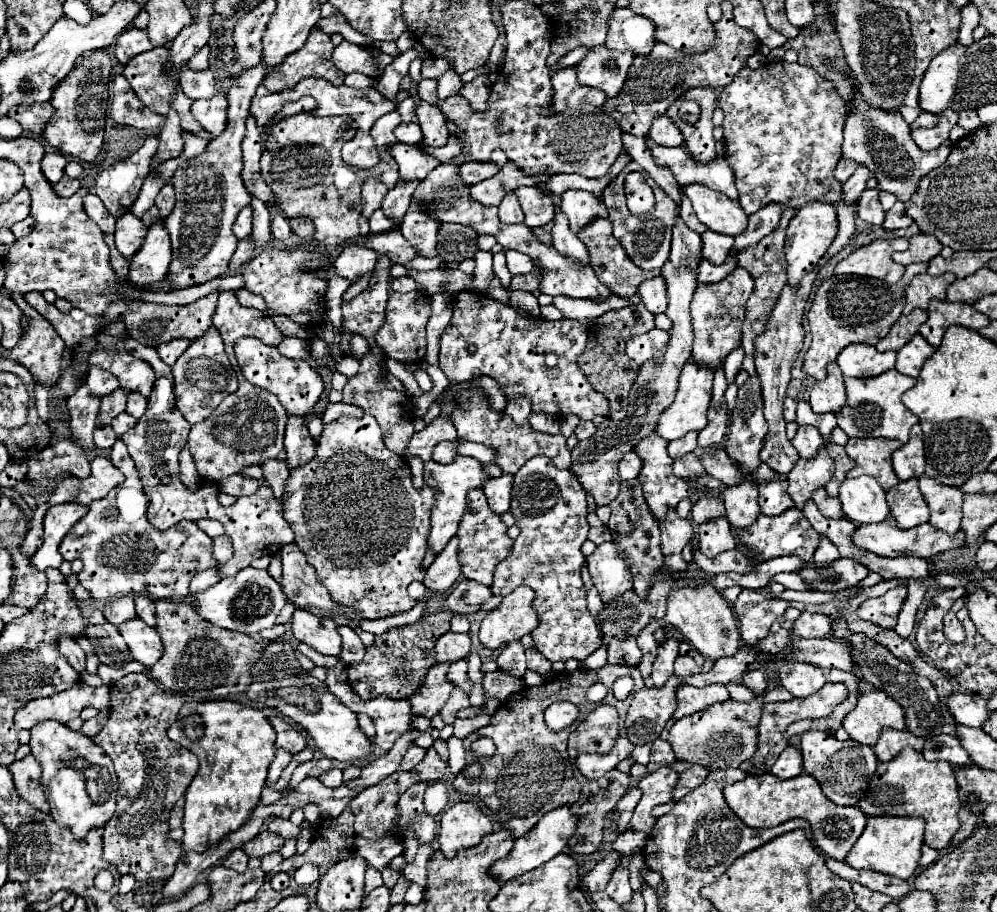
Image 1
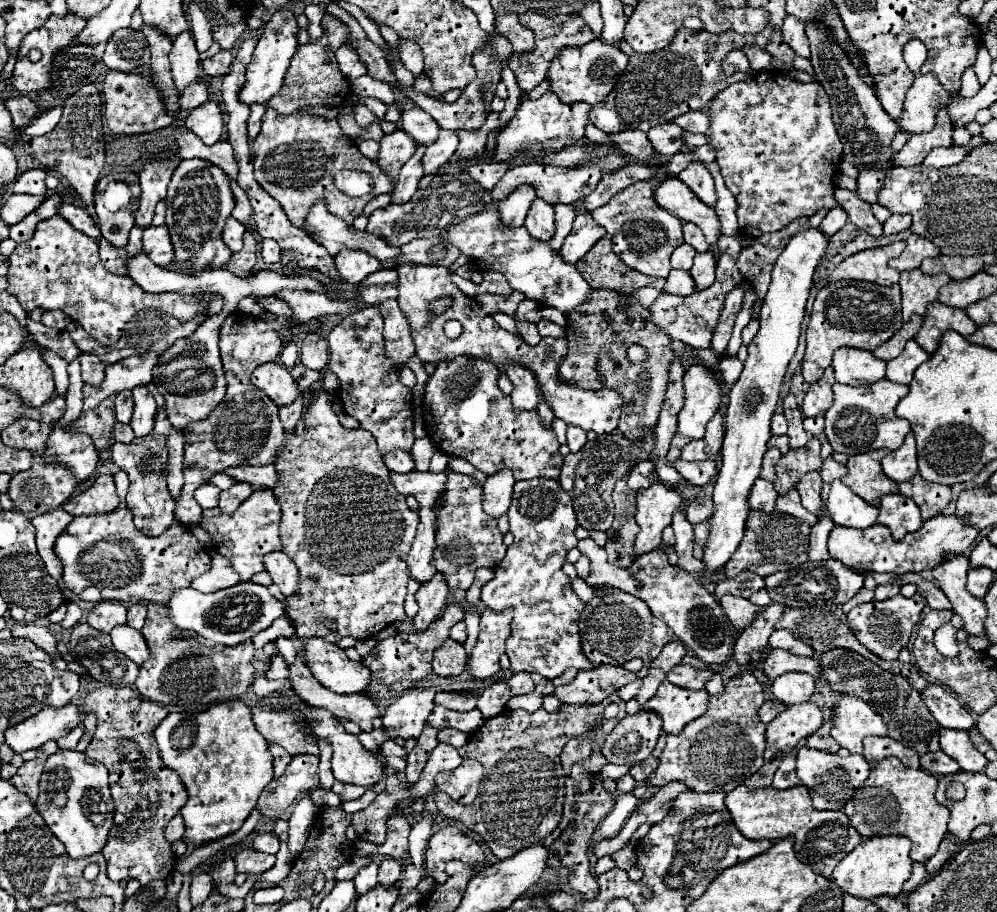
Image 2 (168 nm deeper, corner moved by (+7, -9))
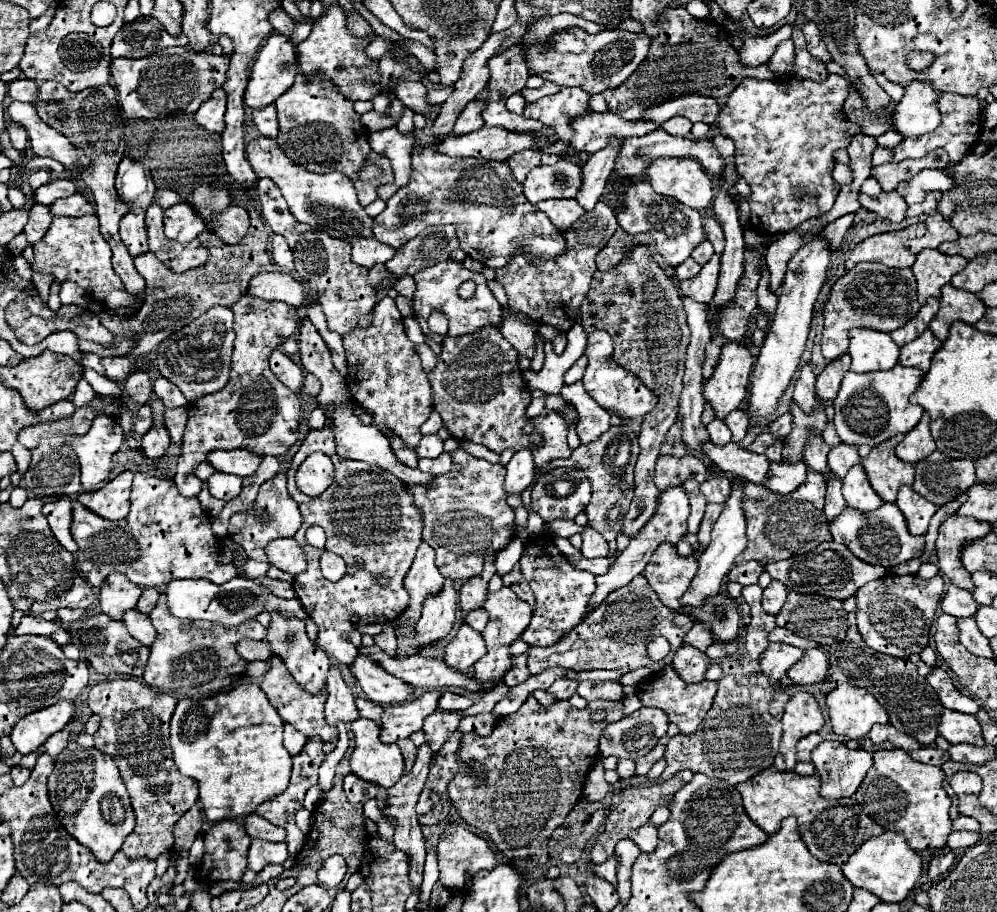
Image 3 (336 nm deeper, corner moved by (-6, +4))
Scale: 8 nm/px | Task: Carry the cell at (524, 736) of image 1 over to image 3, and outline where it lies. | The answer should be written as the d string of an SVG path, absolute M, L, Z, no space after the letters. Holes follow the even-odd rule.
M529 696L515 714L497 720L497 728L491 736L483 738L477 734L465 734L457 750L461 770L449 782L447 790L453 808L469 826L487 834L507 860L535 860L537 866L547 864L547 842L553 830L559 828L565 816L573 810L577 798L581 798L585 778L599 754L599 736L605 724L623 718L621 702L603 702L603 710L609 710L611 716L601 722L593 722L589 718L589 714L593 714L591 706L577 710L567 700L557 700L551 706L541 706L533 696ZM477 774L487 774L487 782L479 786Z

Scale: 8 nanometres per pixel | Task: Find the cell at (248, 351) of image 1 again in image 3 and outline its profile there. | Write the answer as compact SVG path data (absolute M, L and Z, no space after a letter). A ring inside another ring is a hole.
M275 350L271 356L269 356L269 366L271 366L271 372L293 392L297 392L301 388L301 382L303 382L303 372L301 368L283 352Z

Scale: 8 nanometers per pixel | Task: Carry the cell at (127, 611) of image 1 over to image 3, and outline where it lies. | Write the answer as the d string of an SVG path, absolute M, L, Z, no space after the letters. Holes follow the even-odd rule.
M113 572L105 578L99 590L101 610L111 618L121 618L125 610L135 608L139 596L141 596L141 588L137 584L125 578L125 574Z

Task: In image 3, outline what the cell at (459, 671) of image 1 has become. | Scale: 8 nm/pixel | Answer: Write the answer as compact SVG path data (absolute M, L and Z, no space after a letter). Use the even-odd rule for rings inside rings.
M445 692L439 698L437 710L441 710L441 712L461 712L461 710L467 710L471 704L473 704L473 700L469 700L467 696L457 696L457 694Z

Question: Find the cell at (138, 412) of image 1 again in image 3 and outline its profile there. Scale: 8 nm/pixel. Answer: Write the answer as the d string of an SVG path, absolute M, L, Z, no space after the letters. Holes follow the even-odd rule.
M145 370L131 372L125 380L125 392L127 396L137 404L147 404L153 396L153 382L151 376Z

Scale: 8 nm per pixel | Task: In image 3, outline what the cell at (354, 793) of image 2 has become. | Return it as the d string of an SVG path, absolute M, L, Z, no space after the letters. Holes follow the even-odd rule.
M353 774L345 776L345 794L351 804L365 804L371 798L377 798L379 790L375 784L369 784L365 780L355 778Z

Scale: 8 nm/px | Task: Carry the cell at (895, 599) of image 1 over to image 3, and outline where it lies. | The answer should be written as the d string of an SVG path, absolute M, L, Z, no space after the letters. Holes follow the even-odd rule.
M887 574L881 580L873 580L865 584L857 594L857 628L865 644L877 652L909 658L911 654L919 654L929 644L929 630L935 620L935 612L945 594L945 582L941 574L931 580L923 580L919 576L897 576Z

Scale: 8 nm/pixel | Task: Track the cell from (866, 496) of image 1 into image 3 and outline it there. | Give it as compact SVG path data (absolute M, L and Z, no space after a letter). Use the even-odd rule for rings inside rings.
M861 464L853 466L847 476L843 478L843 496L847 500L847 506L857 508L861 512L871 512L877 510L883 500L877 496L877 492L871 488L867 474Z

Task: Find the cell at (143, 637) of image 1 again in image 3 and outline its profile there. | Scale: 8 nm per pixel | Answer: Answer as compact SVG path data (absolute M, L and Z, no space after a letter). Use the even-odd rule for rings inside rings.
M129 610L129 612L125 612L123 622L125 622L129 634L135 640L139 640L145 646L151 646L153 644L153 640L155 640L155 628L153 628L151 620L145 614L141 614L137 610Z

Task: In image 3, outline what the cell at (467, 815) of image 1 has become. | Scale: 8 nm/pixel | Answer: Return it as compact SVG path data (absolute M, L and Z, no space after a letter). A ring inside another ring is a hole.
M449 824L439 840L437 846L437 854L439 854L439 882L447 888L447 890L461 890L465 888L467 880L477 874L479 870L493 870L497 860L495 860L495 852L491 850L489 842L475 836L473 832L469 832L463 826L457 824Z

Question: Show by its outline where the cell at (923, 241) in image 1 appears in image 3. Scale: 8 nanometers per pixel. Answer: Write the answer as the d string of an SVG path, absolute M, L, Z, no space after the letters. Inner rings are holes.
M939 212L927 216L927 232L925 236L921 238L915 238L915 240L909 240L907 242L907 248L915 254L919 254L921 250L925 248L937 248L941 242L945 240L957 240L959 234L957 230L949 224L949 220L945 220L945 216L941 216Z

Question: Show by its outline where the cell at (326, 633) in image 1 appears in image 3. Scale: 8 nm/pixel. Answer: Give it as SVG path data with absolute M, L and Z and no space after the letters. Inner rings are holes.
M357 656L351 666L351 674L357 678L357 682L361 682L367 698L379 706L403 704L413 696L411 684L387 674L369 656Z

